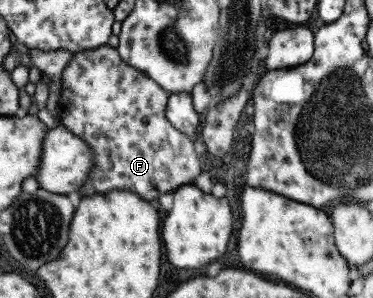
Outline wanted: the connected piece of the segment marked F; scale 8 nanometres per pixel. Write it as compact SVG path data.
M106 43L71 56L60 75L57 104L61 105L61 114L57 120L59 125L81 138L93 150L94 165L90 167L87 179L95 192L125 190L149 202L163 193L171 194L176 187L192 183L193 178L199 175L199 161L192 141L177 131L165 117L168 94L142 71L127 65L119 57L118 51Z

